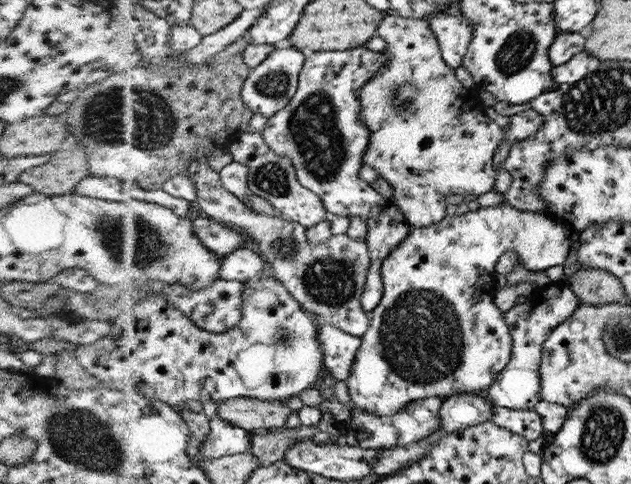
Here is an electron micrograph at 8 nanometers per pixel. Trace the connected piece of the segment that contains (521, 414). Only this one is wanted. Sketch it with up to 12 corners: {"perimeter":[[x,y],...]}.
{"perimeter":[[494,406],[489,420],[529,440],[543,433],[533,409]]}

